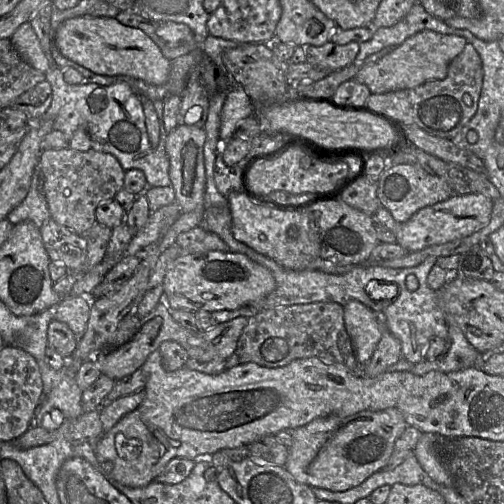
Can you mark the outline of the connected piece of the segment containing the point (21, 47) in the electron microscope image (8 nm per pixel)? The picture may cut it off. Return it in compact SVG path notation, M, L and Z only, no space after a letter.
M29 22L19 26L12 35L11 42L20 56L33 68L45 73L52 66Z

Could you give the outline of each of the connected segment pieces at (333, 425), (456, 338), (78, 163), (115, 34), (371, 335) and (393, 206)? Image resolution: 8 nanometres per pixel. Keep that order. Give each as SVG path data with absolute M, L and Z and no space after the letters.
M396 407L363 410L348 417L328 415L295 428L284 467L301 484L331 491L351 489L387 464L397 439L409 425Z
M448 324L447 346L445 350L433 360L423 360L416 363L411 372L424 375L430 371L444 373L455 372L469 367L481 367L486 355L481 354L466 339L461 329Z
M70 147L43 150L38 163L42 174L42 192L50 219L82 235L96 222L95 210L105 200L114 199L124 188L125 170L110 153L74 150Z
M75 17L63 21L54 32L54 43L67 59L101 75L125 75L153 85L165 84L171 61L142 30L121 24L110 17Z
M351 300L344 305L344 323L358 362L366 364L382 335L377 313L362 302Z
M415 163L387 166L382 172L377 185L377 196L380 204L389 210L393 218L399 223L406 222L421 208L445 201L454 194L446 181L429 174Z

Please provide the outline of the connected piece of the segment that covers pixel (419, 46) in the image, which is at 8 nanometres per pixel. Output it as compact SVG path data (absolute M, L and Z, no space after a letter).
M423 30L406 39L377 62L362 67L354 80L366 85L372 94L410 89L428 81L442 80L447 76L449 64L463 51L467 43L461 36Z

